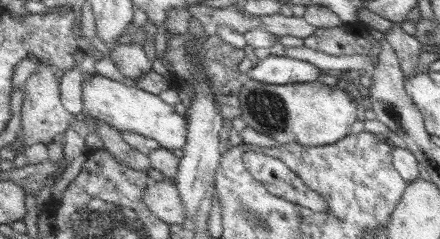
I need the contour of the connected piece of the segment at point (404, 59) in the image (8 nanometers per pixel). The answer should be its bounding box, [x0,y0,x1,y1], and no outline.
[385,23,423,76]

